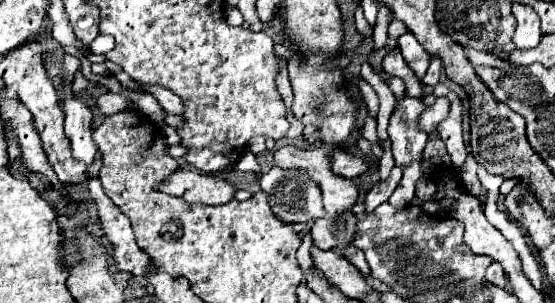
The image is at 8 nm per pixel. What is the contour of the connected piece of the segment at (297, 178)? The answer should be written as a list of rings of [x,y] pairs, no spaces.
[[[272,167],[260,177],[260,187],[270,195],[272,213],[284,223],[308,223],[308,217],[322,217],[322,191],[306,171]]]

